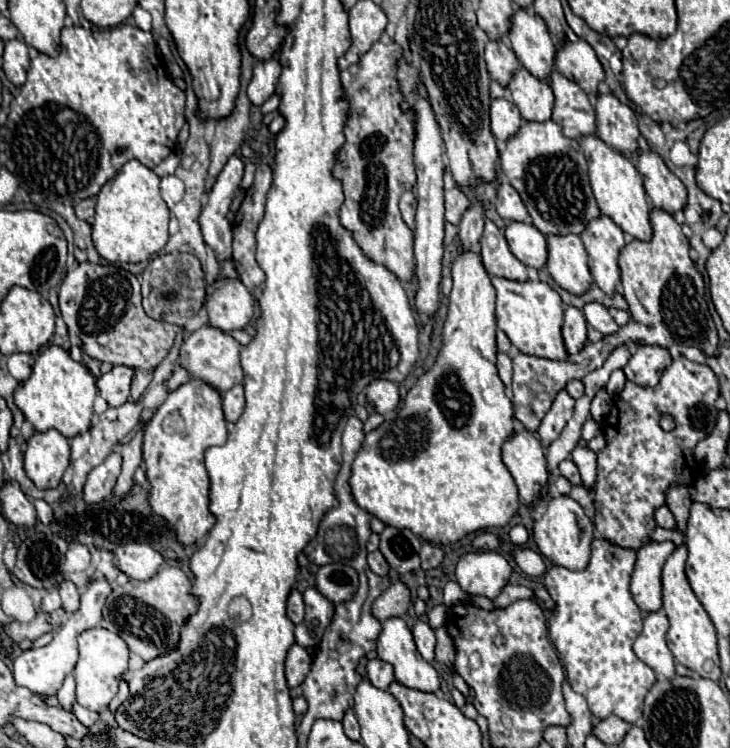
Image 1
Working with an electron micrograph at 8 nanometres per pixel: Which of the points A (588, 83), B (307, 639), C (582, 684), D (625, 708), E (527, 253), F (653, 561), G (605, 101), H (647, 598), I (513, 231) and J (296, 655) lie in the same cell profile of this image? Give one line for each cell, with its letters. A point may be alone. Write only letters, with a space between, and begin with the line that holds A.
A
B
C D
E I
F H
G
J

